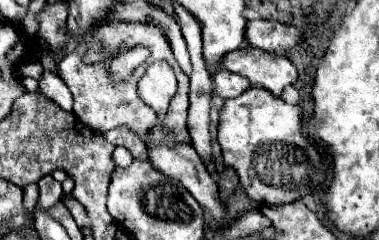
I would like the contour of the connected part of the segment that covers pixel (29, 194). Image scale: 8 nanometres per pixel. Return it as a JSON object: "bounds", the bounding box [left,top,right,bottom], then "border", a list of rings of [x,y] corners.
{"bounds":[23,183,39,212],"border":[[[37,183],[30,184],[27,188],[23,188],[24,197],[23,204],[27,212],[31,212],[36,204],[39,196],[39,190]]]}

